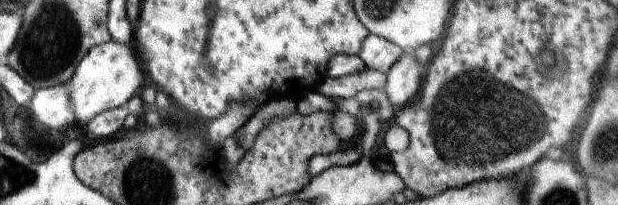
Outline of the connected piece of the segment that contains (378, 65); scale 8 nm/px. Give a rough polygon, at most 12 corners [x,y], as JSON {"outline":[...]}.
{"outline":[[367,34],[356,53],[369,70],[388,73],[404,51]]}

